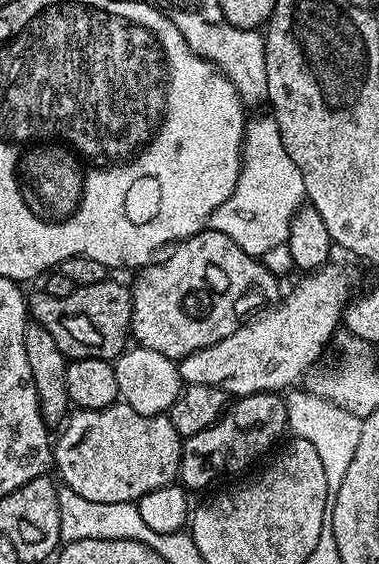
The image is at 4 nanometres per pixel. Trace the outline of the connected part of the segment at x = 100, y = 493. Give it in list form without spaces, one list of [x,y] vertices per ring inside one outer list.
[[[116,401],[103,409],[74,410],[64,425],[53,443],[53,465],[63,479],[62,484],[83,499],[103,503],[135,503],[149,491],[174,484],[180,474],[183,441],[167,415],[141,415],[129,404]]]

